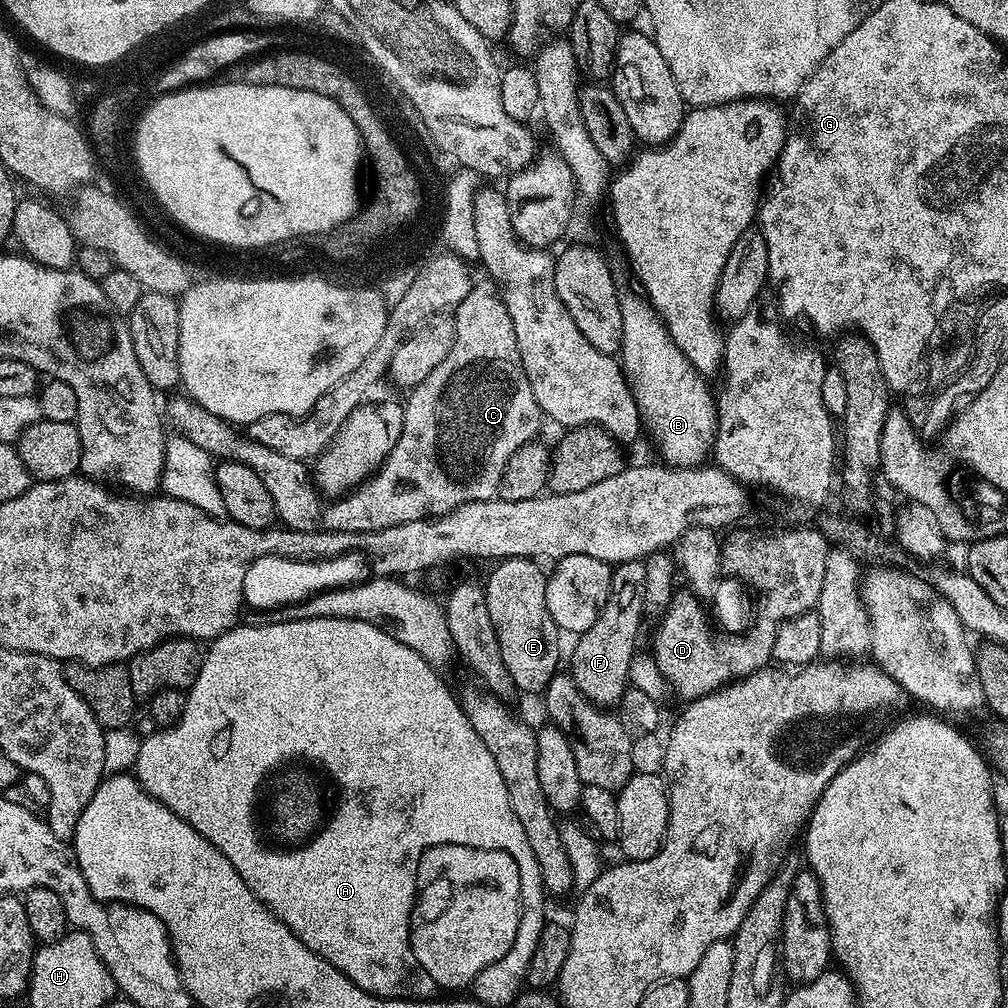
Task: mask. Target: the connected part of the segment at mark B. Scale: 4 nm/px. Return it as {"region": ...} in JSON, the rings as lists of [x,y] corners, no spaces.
{"region":[[[621,283],[616,290],[618,310],[622,310],[622,342],[618,359],[624,370],[624,379],[632,391],[632,397],[640,411],[642,428],[652,435],[656,448],[660,451],[659,459],[665,465],[674,468],[695,468],[709,459],[716,442],[716,400],[714,392],[708,389],[709,381],[701,376],[693,364],[678,350],[678,346],[670,338],[664,319],[657,314],[654,306],[648,301],[643,291]]]}

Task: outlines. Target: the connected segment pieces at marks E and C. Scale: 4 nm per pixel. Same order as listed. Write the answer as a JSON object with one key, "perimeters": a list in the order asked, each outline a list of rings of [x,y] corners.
{"perimeters":[[[[509,558],[501,560],[488,576],[488,584],[483,585],[486,594],[486,606],[490,606],[490,622],[494,622],[498,634],[498,646],[502,646],[502,662],[506,662],[506,670],[510,670],[510,678],[514,678],[517,693],[536,692],[543,694],[548,684],[558,675],[556,668],[560,664],[561,629],[556,627],[554,618],[546,606],[546,586],[548,576],[539,568],[532,558]]],[[[484,278],[484,281],[473,283],[470,294],[462,298],[462,302],[454,309],[454,319],[456,321],[456,333],[454,334],[454,346],[450,346],[450,354],[422,378],[422,382],[411,389],[408,401],[403,401],[404,421],[398,442],[394,450],[384,459],[380,466],[380,471],[369,476],[363,484],[355,490],[333,499],[323,505],[318,521],[319,527],[326,532],[377,532],[386,530],[390,526],[402,526],[406,522],[418,522],[427,520],[429,516],[441,516],[466,502],[478,502],[479,500],[493,499],[499,493],[500,479],[504,473],[506,462],[521,448],[522,445],[537,439],[536,431],[540,428],[542,413],[534,394],[530,390],[530,382],[526,378],[526,370],[522,370],[522,362],[518,354],[518,346],[514,338],[514,322],[510,322],[510,314],[506,310],[504,300],[500,296],[499,287],[491,279]]]]}

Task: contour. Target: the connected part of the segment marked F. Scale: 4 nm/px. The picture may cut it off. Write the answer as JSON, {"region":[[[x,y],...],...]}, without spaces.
{"region":[[[631,560],[625,564],[618,564],[612,568],[612,581],[606,602],[600,608],[598,618],[590,630],[579,633],[575,637],[576,645],[572,648],[572,669],[570,675],[578,690],[591,704],[597,706],[619,705],[625,688],[629,687],[627,670],[633,653],[638,650],[636,639],[640,636],[640,619],[646,616],[643,604],[645,593],[646,566],[643,560]]]}

